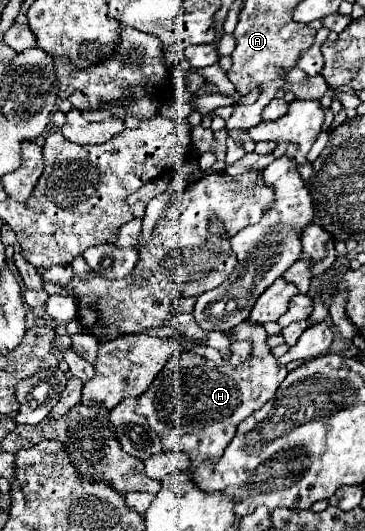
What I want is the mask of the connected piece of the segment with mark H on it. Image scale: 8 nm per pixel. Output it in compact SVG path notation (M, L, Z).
M247 321L239 323L235 329L229 331L229 341L243 341L249 339L251 341L251 355L249 359L245 359L241 365L221 365L217 367L213 361L207 361L205 357L193 353L193 351L183 351L177 355L171 355L165 363L165 367L161 369L161 373L157 375L157 379L149 385L149 389L137 399L137 413L143 415L149 423L149 427L159 433L161 443L163 443L163 451L181 451L185 453L193 467L199 465L201 461L207 459L217 459L223 449L227 447L227 443L231 441L231 437L235 435L237 425L249 417L253 411L261 409L277 391L277 387L281 385L281 381L287 375L287 369L283 365L277 363L277 359L271 355L269 345L265 343L267 333L263 331L261 325L251 325Z

